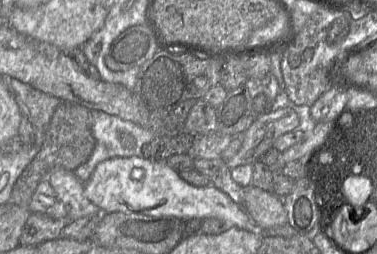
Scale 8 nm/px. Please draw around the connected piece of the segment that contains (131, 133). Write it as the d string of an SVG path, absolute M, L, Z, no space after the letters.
M90 110L95 148L84 164L73 172L82 182L86 182L96 166L114 157L143 157L142 148L155 133L133 122L99 110Z

